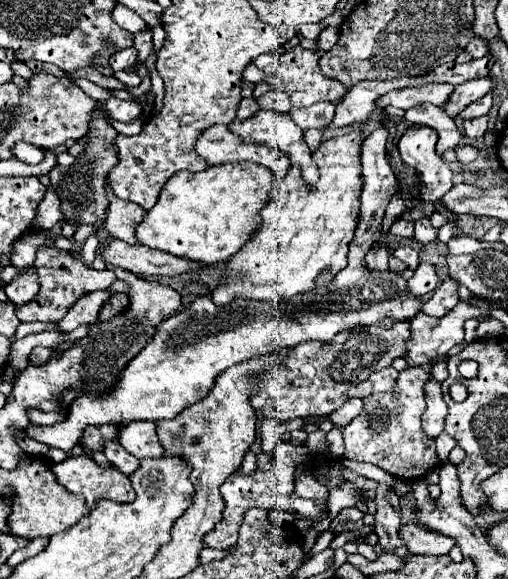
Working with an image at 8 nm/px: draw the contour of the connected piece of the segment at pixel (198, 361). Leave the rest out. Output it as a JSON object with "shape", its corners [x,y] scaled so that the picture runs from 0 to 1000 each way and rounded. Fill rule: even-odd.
{"shape":[[[740,223],[713,247],[717,326],[709,340],[709,385],[689,420],[685,458],[673,468],[665,468],[661,475],[638,468],[638,475],[622,482],[622,496],[614,503],[598,503],[598,509],[559,516],[559,523],[461,516],[449,530],[425,530],[413,513],[382,516],[362,537],[323,551],[307,565],[303,585],[287,592],[287,599],[260,620],[260,627],[252,627],[252,634],[236,644],[228,668],[220,668],[213,682],[185,686],[181,679],[161,679],[134,703],[134,717],[122,731],[94,737],[59,731],[51,737],[51,751],[102,775],[138,779],[146,769],[154,769],[161,748],[177,734],[197,737],[213,731],[240,737],[252,734],[252,727],[315,727],[346,720],[358,706],[402,689],[402,682],[409,682],[409,675],[417,672],[421,655],[437,641],[492,617],[531,613],[535,606],[571,603],[598,589],[650,592],[669,572],[720,561],[772,565],[772,558],[803,554],[811,551],[811,544],[823,544],[831,534],[827,513],[799,506],[799,485],[732,485],[732,472],[724,468],[717,447],[732,420],[740,420],[752,406],[756,364],[783,320],[783,309],[760,275],[760,237],[760,223]],[[748,489],[760,492],[760,499],[744,499],[740,492]],[[776,489],[780,499],[768,499]],[[780,516],[787,516],[787,527],[748,527],[776,523]]]}

